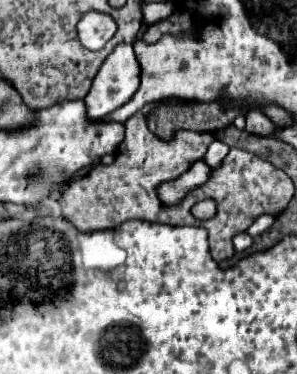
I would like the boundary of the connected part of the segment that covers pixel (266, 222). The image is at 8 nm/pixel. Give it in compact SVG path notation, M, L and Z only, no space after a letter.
M260 215L260 219L256 219L256 221L252 223L252 227L248 229L248 233L250 233L252 237L258 237L258 235L262 235L264 231L268 231L268 229L272 227L272 219L274 219L272 215Z

